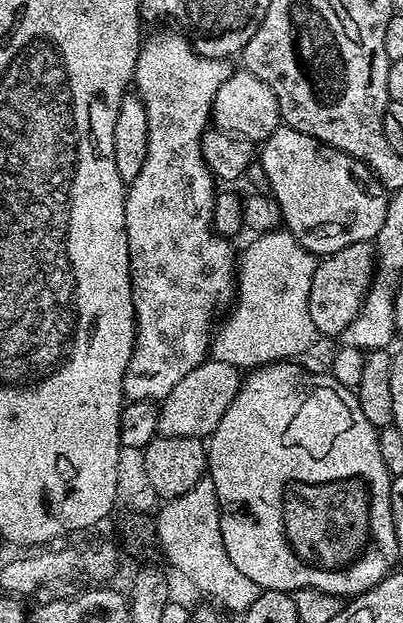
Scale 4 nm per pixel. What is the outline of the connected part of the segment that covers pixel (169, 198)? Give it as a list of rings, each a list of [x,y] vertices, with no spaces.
[[[172,30],[157,31],[142,42],[133,74],[135,93],[143,101],[143,109],[147,109],[149,132],[143,173],[128,184],[125,196],[129,276],[137,318],[133,356],[123,377],[126,400],[163,400],[191,369],[206,362],[215,334],[213,318],[224,303],[234,302],[237,290],[235,251],[233,255],[229,244],[232,242],[213,230],[215,180],[201,152],[201,137],[211,127],[215,95],[227,81],[231,67],[224,59],[204,59],[180,30]]]

